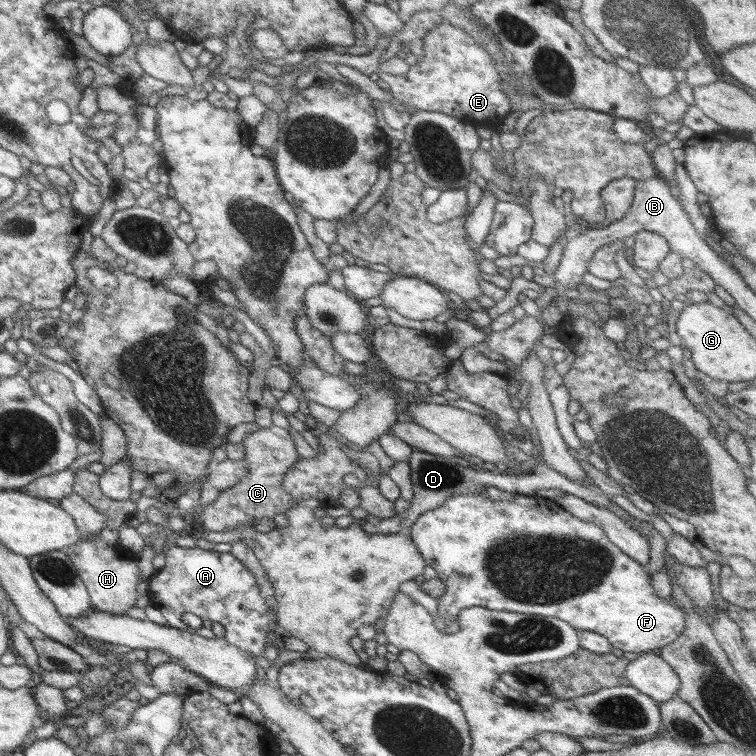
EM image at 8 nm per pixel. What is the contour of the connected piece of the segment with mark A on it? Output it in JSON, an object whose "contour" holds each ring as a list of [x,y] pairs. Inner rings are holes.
{"contour":[[[174,543],[165,547],[166,564],[159,571],[156,571],[147,580],[147,596],[154,608],[161,611],[166,618],[169,627],[194,632],[204,638],[214,638],[222,635],[226,642],[239,650],[245,651],[249,656],[264,656],[265,649],[272,645],[272,640],[268,638],[269,632],[280,633],[276,623],[275,610],[268,610],[254,579],[254,576],[239,562],[232,554],[219,554],[213,551],[195,548],[180,548]],[[182,614],[196,614],[202,619],[202,627],[192,629],[182,622]]]}

